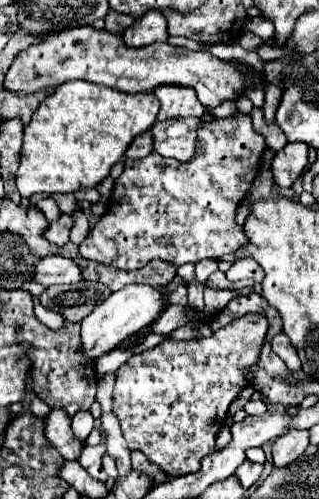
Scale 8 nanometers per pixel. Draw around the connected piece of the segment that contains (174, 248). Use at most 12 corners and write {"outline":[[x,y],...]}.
{"outline":[[198,131],[196,159],[126,159],[80,255],[136,271],[248,243],[234,217],[264,137]]}

